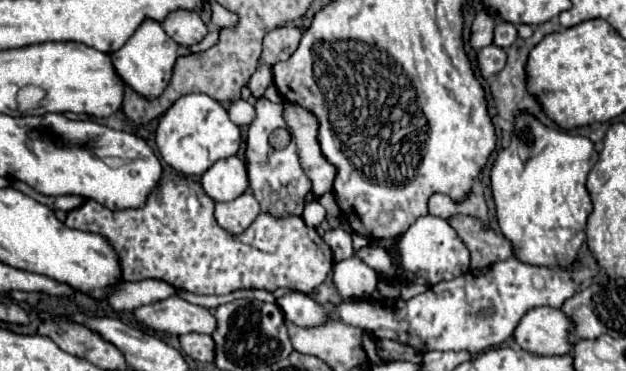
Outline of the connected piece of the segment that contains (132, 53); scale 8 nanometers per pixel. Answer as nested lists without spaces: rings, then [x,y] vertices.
[[[147,19],[119,51],[111,53],[111,61],[125,85],[129,85],[133,91],[139,91],[139,95],[147,95],[147,99],[157,99],[163,93],[163,87],[167,87],[171,81],[171,67],[175,67],[175,59],[189,53],[189,49],[177,45],[171,37],[165,35],[161,23]]]

